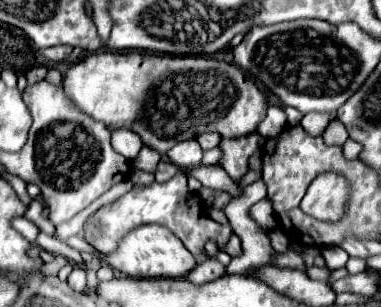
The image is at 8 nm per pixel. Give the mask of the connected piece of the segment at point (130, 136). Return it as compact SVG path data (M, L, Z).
M121 128L121 130L115 130L115 132L113 132L113 136L111 136L111 146L113 146L119 154L123 154L127 160L133 160L133 158L139 154L143 142L141 142L141 138L135 136L135 132L127 132L127 130Z

